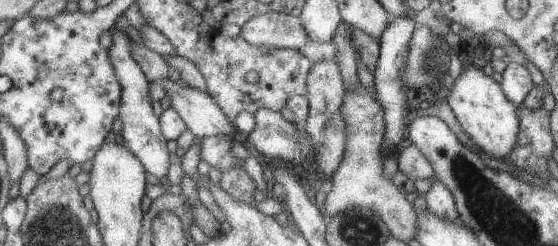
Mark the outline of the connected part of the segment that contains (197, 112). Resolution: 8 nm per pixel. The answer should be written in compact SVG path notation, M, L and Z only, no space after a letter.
M175 75L157 83L165 89L171 107L181 114L195 137L227 136L235 140L241 132L231 124L232 119L211 94L191 86L177 85Z

